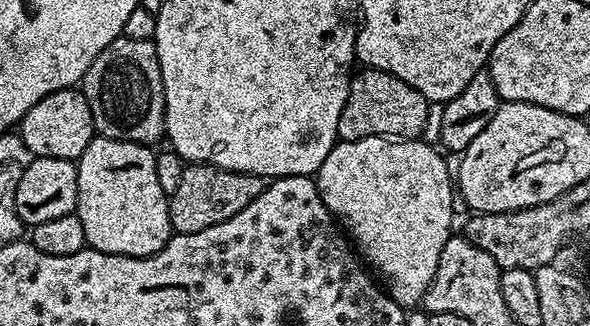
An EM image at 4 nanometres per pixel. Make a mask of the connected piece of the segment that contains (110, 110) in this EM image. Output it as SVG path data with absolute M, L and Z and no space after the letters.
M126 38L115 39L90 65L82 80L82 90L90 105L92 126L97 136L106 139L121 139L127 143L155 144L156 138L164 135L164 86L162 69L158 61L156 44L151 39L130 41Z

